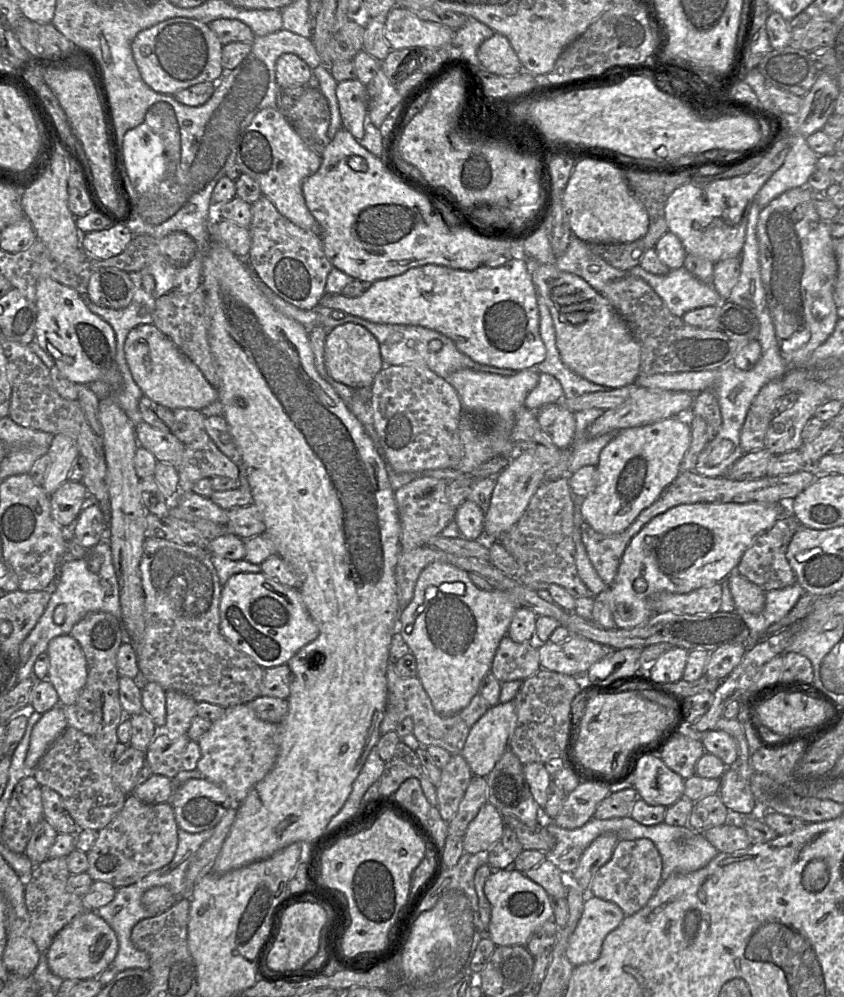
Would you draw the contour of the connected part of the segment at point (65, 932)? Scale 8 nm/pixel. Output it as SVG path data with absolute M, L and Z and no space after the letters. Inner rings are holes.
M85 910L75 916L55 936L46 951L50 971L63 980L87 980L98 976L112 965L118 953L118 939L114 930L95 911Z

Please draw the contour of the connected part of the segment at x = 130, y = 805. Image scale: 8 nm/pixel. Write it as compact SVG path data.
M131 793L126 796L121 811L107 826L98 831L97 838L87 853L89 863L87 873L93 881L107 882L116 889L129 886L141 880L149 873L169 864L174 857L177 844L178 826L171 803L146 804Z

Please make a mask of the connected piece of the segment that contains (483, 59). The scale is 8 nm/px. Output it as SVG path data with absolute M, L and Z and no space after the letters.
M500 33L483 41L477 56L484 69L496 75L513 76L523 71L510 41Z

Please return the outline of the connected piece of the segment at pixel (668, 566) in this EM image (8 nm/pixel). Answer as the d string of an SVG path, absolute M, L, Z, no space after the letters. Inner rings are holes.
M700 502L677 505L652 518L629 541L622 555L615 579L609 586L609 607L616 627L631 629L646 621L654 614L652 600L662 591L684 594L704 586L721 583L722 580L735 572L744 552L752 546L755 539L772 528L776 521L785 514L786 507L779 504ZM638 578L643 578L647 583L647 589L644 592L635 590L634 583ZM618 604L629 607L632 613L630 619L622 619L620 613L616 611Z

